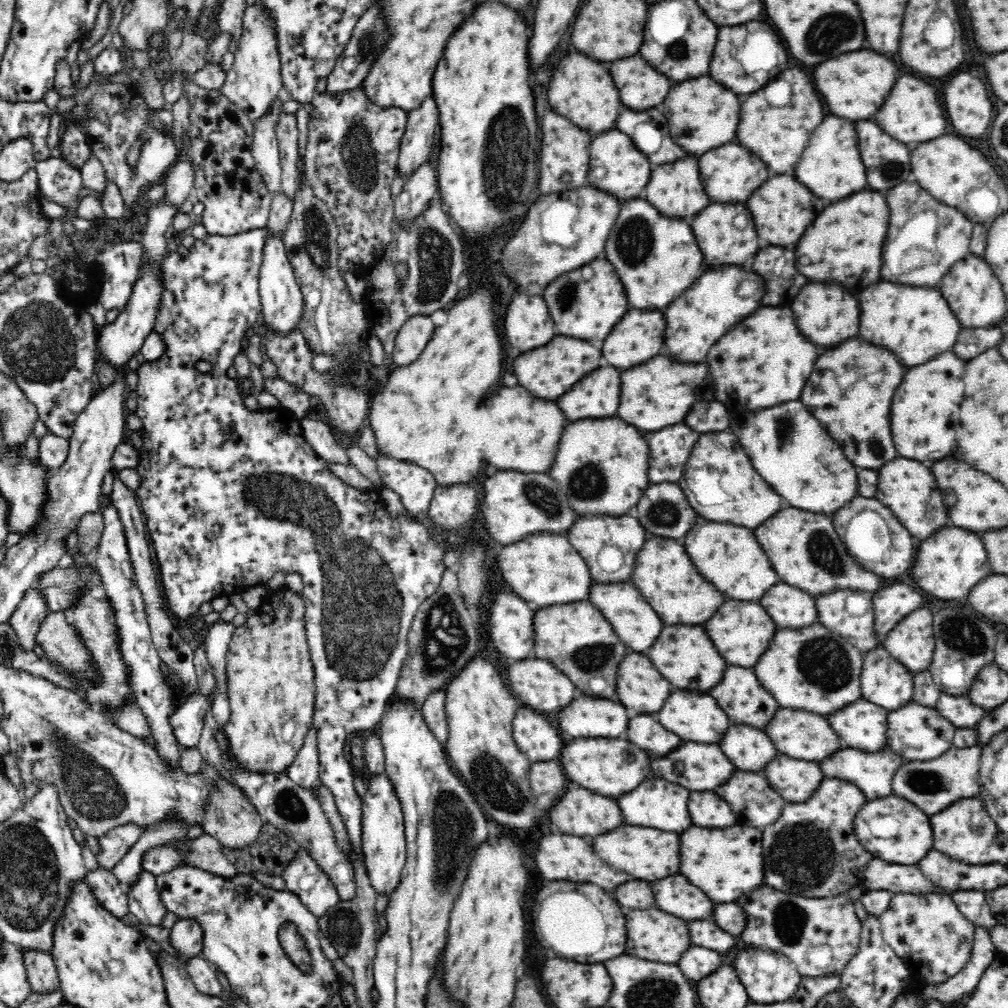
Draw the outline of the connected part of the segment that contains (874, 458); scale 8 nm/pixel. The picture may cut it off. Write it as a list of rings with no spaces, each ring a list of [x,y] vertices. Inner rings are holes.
[[[856,335],[816,360],[816,372],[808,378],[801,401],[832,437],[844,442],[840,446],[856,466],[880,468],[898,456],[890,432],[890,406],[904,374],[906,366],[892,350]]]

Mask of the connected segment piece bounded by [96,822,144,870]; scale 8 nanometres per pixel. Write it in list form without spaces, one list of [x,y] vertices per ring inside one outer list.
[[[127,822],[115,826],[103,837],[98,839],[100,852],[96,856],[100,868],[110,869],[126,855],[144,833],[142,825]]]

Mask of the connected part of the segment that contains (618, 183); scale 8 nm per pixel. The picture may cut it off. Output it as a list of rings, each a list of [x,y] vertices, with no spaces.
[[[608,130],[600,134],[598,138],[593,138],[591,146],[588,184],[604,191],[610,191],[622,201],[644,195],[648,180],[652,176],[652,166],[650,166],[648,156],[640,149],[636,150],[628,134],[624,134],[622,130]]]

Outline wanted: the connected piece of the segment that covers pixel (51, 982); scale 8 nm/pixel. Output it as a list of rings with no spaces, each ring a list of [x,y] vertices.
[[[18,947],[32,991],[45,993],[59,986],[59,974],[50,951]]]

